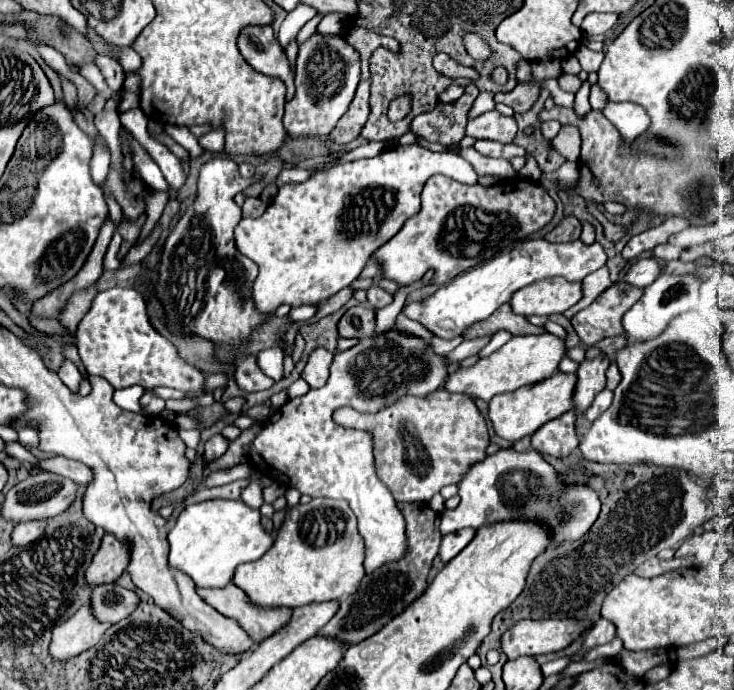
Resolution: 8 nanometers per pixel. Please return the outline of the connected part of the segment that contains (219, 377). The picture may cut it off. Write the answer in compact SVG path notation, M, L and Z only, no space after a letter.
M219 372L206 377L205 393L213 392L217 387L224 386L227 382L227 375L224 372Z

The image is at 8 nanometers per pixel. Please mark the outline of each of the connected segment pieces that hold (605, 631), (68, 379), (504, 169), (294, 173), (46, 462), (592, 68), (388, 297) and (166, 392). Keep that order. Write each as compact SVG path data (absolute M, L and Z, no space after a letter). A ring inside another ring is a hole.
M599 619L597 625L591 629L591 633L587 633L585 637L585 643L581 647L581 651L573 657L573 661L581 661L581 655L585 649L593 647L593 645L603 645L603 643L611 643L615 637L615 625L607 619Z
M65 359L63 365L59 367L59 377L61 377L61 381L63 381L71 391L77 391L77 389L79 389L79 381L83 379L83 373L81 373L81 369L79 369L73 361Z
M473 147L460 148L459 155L468 160L469 163L473 163L477 173L515 173L515 169L511 167L509 161L485 157L479 151L475 151Z
M285 169L277 177L277 187L289 185L289 183L301 183L301 181L309 179L311 175L313 175L313 171L307 171L307 169Z
M67 457L39 459L37 467L43 469L43 471L49 471L49 473L63 475L63 477L67 477L67 479L73 479L73 481L79 483L79 485L89 483L89 477L91 477L91 469L89 469L89 467L85 467L85 465L79 463L79 461L71 461L71 459L67 459Z
M581 44L577 48L577 51L575 51L574 56L578 59L581 68L586 72L591 73L599 70L605 54L603 51L595 53L595 51L592 51Z
M373 285L373 287L367 289L367 301L369 301L369 305L373 309L381 309L381 307L385 307L385 305L389 305L393 301L393 295L387 293L387 291L383 291L381 287Z
M157 387L151 390L157 396L163 398L164 400L168 399L184 399L187 396L187 393L177 391L167 387Z

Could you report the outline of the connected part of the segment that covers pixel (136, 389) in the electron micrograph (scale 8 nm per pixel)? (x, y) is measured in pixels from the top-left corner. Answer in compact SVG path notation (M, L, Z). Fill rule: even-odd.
M131 385L131 387L127 387L127 389L119 389L119 391L115 391L115 395L113 395L113 401L119 405L119 407L125 407L125 409L129 409L129 411L139 411L141 413L141 409L139 409L139 397L143 395L143 387L141 385Z

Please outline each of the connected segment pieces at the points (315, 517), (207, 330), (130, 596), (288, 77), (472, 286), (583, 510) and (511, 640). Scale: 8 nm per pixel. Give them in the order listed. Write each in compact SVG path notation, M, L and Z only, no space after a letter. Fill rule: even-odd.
M317 497L311 499L307 505L295 505L289 509L289 515L285 515L285 523L275 535L273 547L257 561L245 563L237 567L233 583L241 587L249 601L259 607L299 607L313 601L331 601L341 599L343 595L351 595L357 591L357 585L361 581L361 575L365 575L365 543L357 531L357 517L349 509L349 503Z
M215 155L203 163L197 197L169 233L159 263L155 293L165 307L165 325L179 335L197 333L217 341L221 361L233 361L233 349L239 341L245 341L251 329L267 319L267 315L255 311L251 299L257 265L241 255L233 243L233 231L243 217L233 197L251 186L255 177L241 177L229 155Z
M117 583L97 585L89 599L93 617L101 623L117 623L119 619L125 619L137 607L137 603L137 595L119 587Z
M245 27L245 31L239 35L237 45L253 69L283 79L287 83L287 99L293 97L293 73L289 71L289 61L281 45L275 41L271 27Z
M523 239L513 249L505 253L497 253L495 257L479 263L477 267L457 275L447 285L439 287L431 297L423 303L409 303L401 309L409 319L421 321L429 331L439 337L455 337L461 335L465 327L489 317L499 305L507 303L511 295L535 281L549 277L565 277L567 281L581 283L587 275L601 269L607 263L607 253L601 243L585 245L581 239L571 243L551 243L547 239Z
M513 447L499 449L495 455L471 465L461 475L459 483L461 503L457 509L445 509L441 515L441 535L453 533L464 527L479 529L483 523L507 519L543 519L553 529L553 545L573 541L585 535L599 515L599 497L591 487L563 487L559 473L533 449L519 453Z
M563 619L563 621L517 621L501 635L501 651L507 659L519 655L539 655L565 649L573 639L587 627L585 621Z

